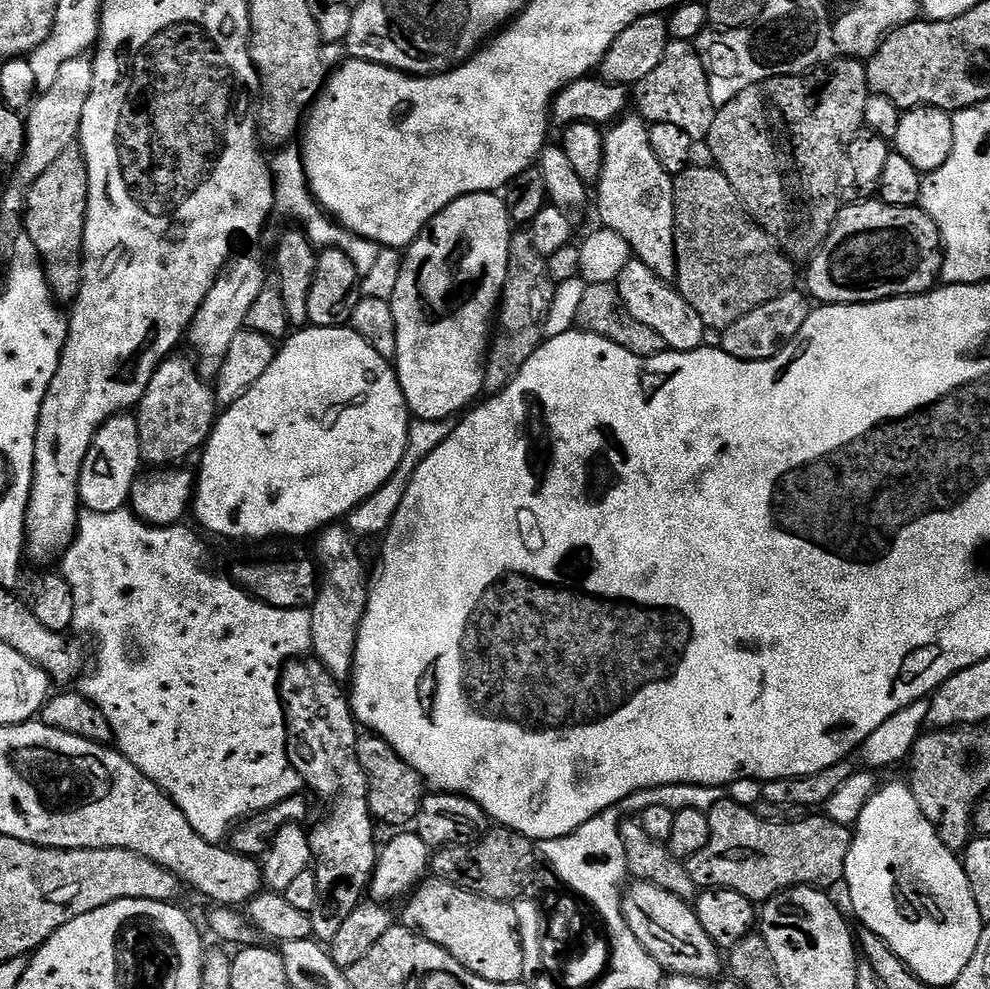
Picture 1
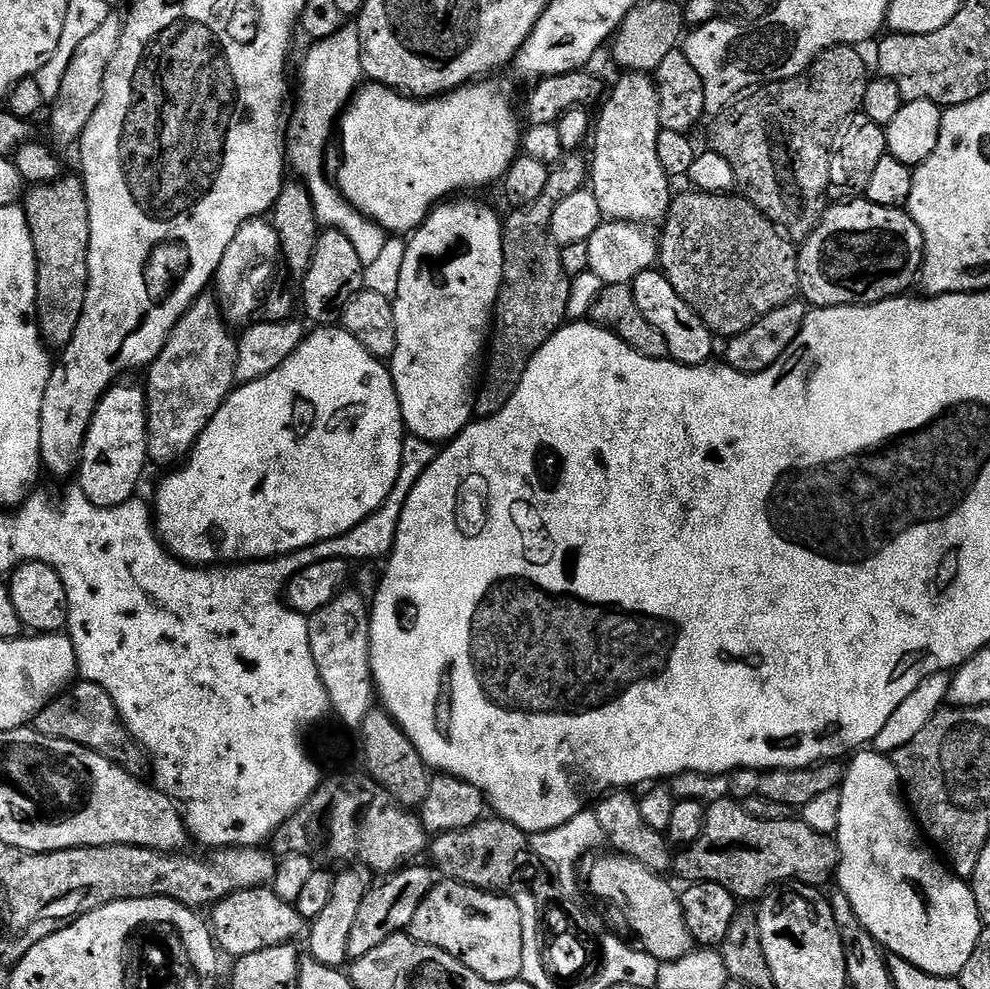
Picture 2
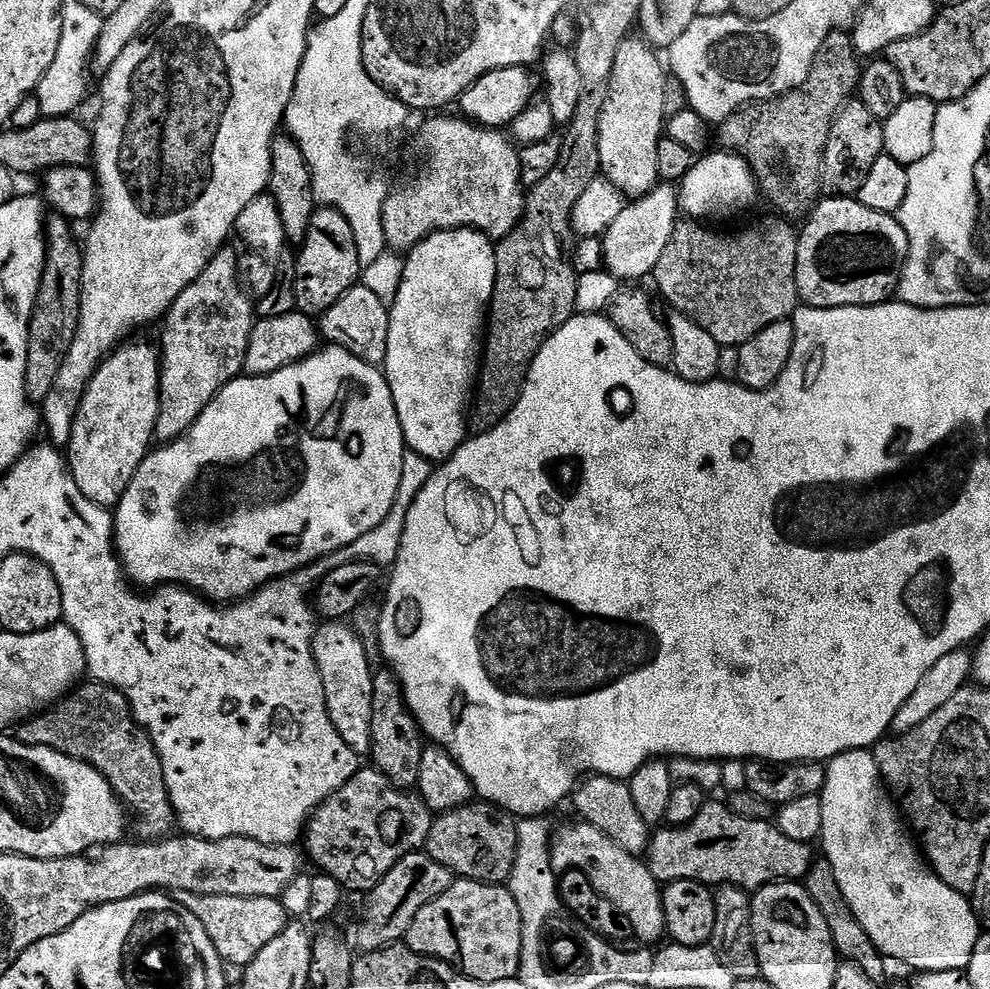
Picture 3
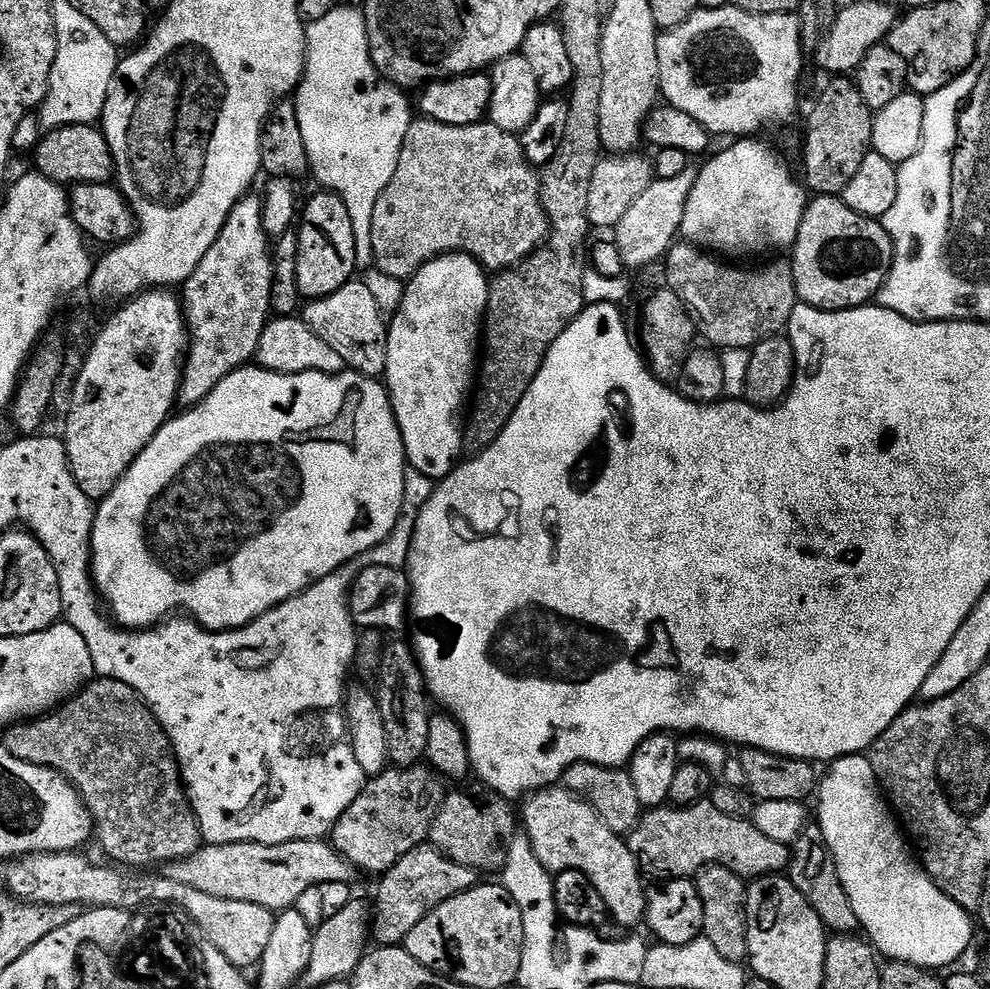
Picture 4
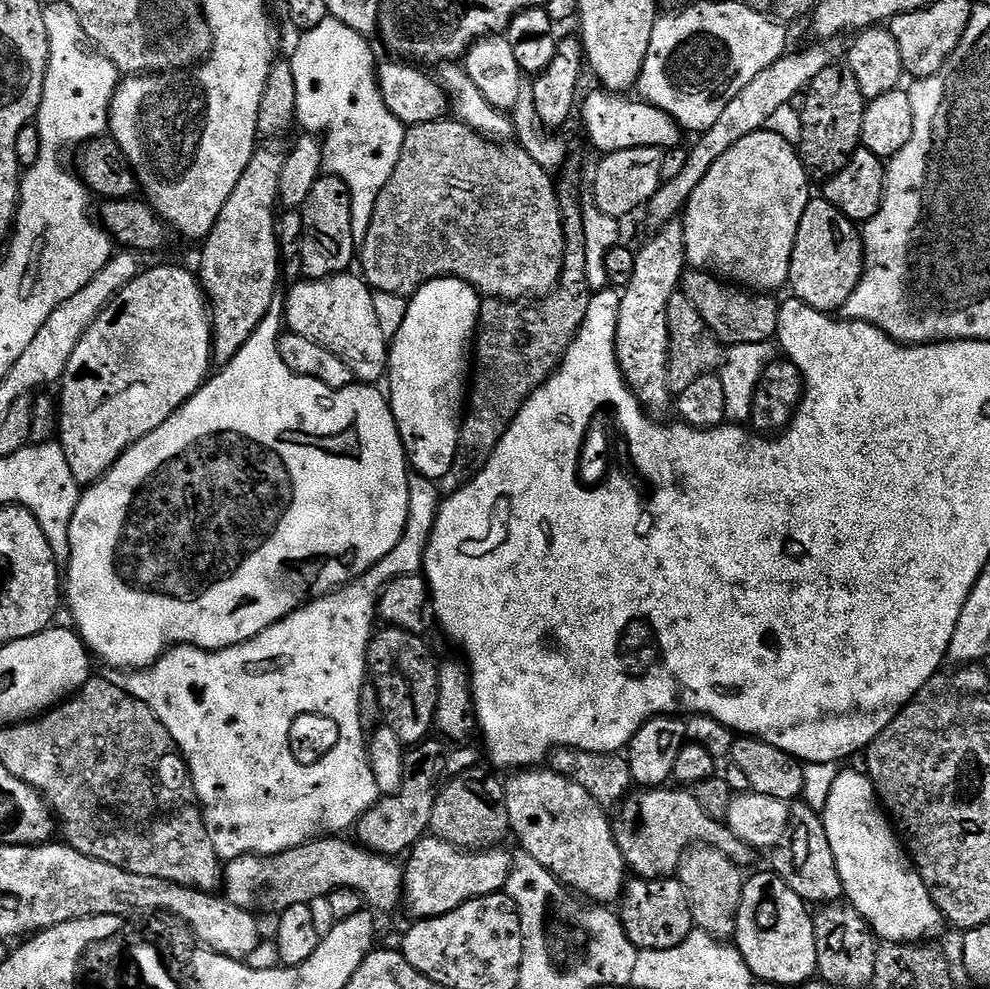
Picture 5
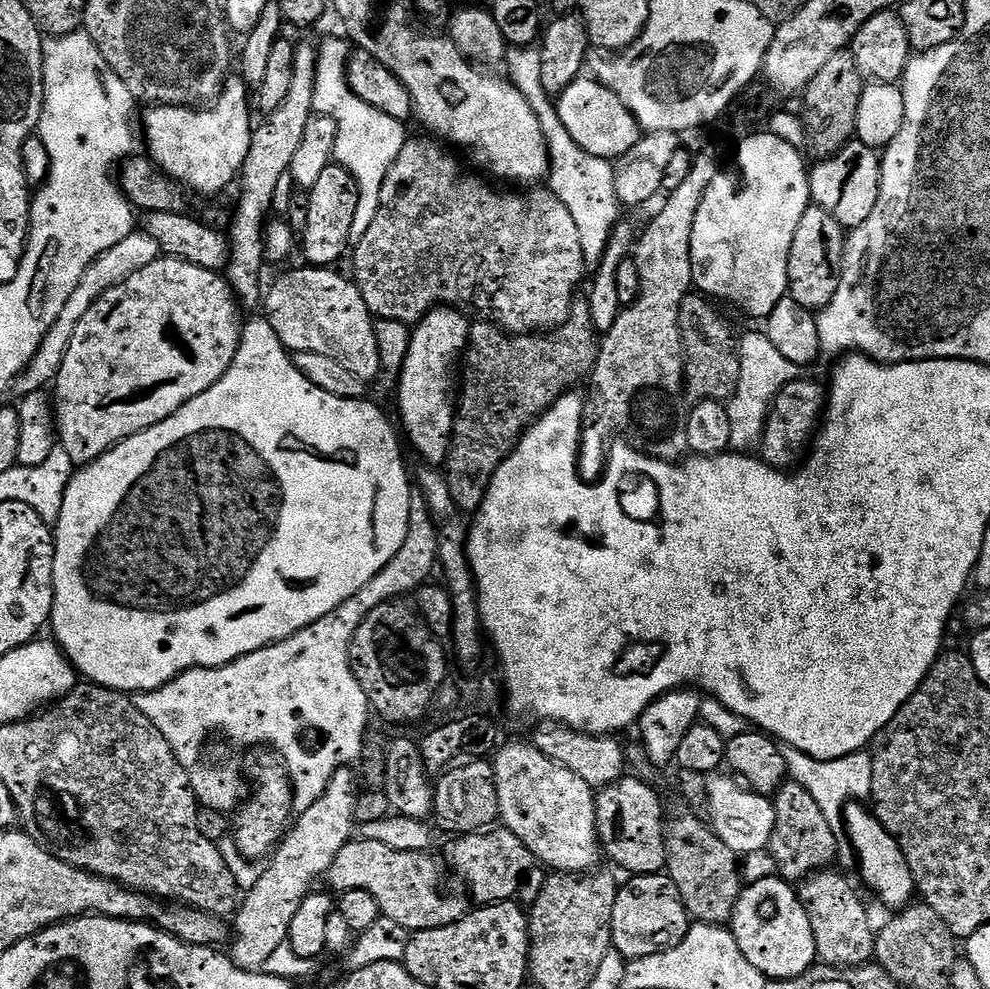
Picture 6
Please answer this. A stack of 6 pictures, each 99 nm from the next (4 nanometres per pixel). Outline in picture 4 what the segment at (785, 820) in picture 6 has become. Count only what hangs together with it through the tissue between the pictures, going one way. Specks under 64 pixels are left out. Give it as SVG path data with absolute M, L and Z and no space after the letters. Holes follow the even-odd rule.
M819 826L806 827L796 842L791 845L786 875L798 890L798 894L802 894L806 902L810 902L814 914L818 914L818 918L829 933L856 934L861 931L858 914L854 914L854 906L850 906L846 886L842 886L838 866L834 862L828 844L824 841Z

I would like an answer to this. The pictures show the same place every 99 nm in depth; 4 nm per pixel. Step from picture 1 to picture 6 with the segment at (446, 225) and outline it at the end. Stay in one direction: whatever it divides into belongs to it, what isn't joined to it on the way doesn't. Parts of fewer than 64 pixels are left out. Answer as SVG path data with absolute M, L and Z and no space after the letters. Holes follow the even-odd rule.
M441 306L428 311L428 313L420 320L419 324L415 325L415 327L411 329L412 341L410 342L410 350L406 354L404 367L401 368L398 373L398 379L400 379L400 420L404 423L405 432L403 432L403 435L406 437L406 440L406 435L408 435L408 440L414 447L416 447L417 454L424 459L424 462L427 462L432 466L440 466L447 461L448 448L452 445L452 427L456 425L456 414L454 411L454 388L452 392L452 375L454 375L455 372L457 375L458 365L461 363L462 357L468 346L468 334L470 331L470 320L467 320L467 318L460 312L463 311L456 306Z

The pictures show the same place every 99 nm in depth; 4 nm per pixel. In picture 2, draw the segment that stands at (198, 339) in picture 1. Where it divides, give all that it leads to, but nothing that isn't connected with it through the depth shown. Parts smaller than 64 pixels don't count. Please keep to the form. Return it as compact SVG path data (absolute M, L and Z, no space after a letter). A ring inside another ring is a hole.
M271 219L248 220L240 227L238 234L234 234L226 254L222 254L214 281L214 295L220 304L220 313L229 325L247 325L259 313L268 286L277 275L276 264L278 268L281 260L280 239Z

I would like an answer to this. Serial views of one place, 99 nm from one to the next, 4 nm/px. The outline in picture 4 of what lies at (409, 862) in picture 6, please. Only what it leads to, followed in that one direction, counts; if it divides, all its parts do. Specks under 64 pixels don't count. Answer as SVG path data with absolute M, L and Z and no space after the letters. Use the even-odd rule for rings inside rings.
M327 839L295 840L281 844L204 844L194 854L172 864L165 864L163 875L169 876L174 882L182 882L182 886L194 886L194 890L202 890L202 894L210 894L210 898L230 898L230 902L254 902L254 906L266 906L273 914L285 912L287 908L296 907L298 898L306 894L306 890L319 888L326 882L346 882L352 884L357 869L350 861L342 858Z

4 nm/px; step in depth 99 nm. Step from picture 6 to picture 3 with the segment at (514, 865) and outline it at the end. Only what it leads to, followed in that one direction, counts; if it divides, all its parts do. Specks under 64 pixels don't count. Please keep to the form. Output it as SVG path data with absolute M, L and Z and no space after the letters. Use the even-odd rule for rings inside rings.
M424 850L412 852L406 858L402 858L402 862L395 864L390 874L386 874L386 878L378 882L375 890L367 893L368 905L356 924L355 947L360 947L359 951L366 953L399 945L407 937L410 922L414 922L418 910L422 910L422 906L434 902L434 898L450 890L454 872L452 873L448 867L447 863L434 862L434 858L430 858Z

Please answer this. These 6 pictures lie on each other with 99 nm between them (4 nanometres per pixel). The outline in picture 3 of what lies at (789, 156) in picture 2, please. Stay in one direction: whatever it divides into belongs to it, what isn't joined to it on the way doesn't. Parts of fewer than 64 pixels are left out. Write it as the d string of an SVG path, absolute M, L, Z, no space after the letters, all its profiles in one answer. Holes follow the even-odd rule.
M837 30L826 38L824 46L802 86L785 96L741 108L718 128L719 147L736 153L752 167L763 199L765 196L784 218L807 217L821 199L820 174L830 126L860 86L862 60L853 47L851 35Z

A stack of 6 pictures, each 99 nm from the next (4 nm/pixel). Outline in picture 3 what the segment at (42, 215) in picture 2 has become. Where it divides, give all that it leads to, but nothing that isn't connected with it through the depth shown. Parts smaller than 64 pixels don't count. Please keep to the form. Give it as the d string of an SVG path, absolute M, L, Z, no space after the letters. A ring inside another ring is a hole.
M59 214L47 217L44 230L44 273L28 327L28 353L24 375L28 398L32 402L42 402L50 394L50 390L54 390L54 382L58 382L62 362L66 362L66 354L70 354L70 346L74 343L74 334L78 330L84 253L81 241L72 237L72 228L73 225Z

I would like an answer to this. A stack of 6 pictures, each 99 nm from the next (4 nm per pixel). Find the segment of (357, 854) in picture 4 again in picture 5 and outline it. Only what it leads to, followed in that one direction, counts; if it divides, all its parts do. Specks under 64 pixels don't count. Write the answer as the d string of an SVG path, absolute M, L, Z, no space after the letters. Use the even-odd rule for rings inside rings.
M429 738L415 745L404 757L404 785L393 796L381 795L380 801L360 817L354 825L355 839L370 851L393 858L399 857L399 852L411 850L432 827L434 802L440 796L440 789L448 781L475 769L472 767L479 762L481 749L474 745L472 742L449 742L443 738Z

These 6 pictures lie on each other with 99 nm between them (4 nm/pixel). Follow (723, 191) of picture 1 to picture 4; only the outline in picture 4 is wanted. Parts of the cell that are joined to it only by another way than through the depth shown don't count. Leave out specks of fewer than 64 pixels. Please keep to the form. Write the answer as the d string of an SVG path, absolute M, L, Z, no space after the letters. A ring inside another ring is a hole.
M676 242L669 248L662 260L667 287L682 298L688 312L698 325L698 332L709 345L716 350L747 348L749 350L761 344L766 338L781 335L787 329L794 314L798 297L794 286L794 274L787 259L776 260L773 264L764 264L761 268L735 268L735 263L725 262L705 249L687 242Z

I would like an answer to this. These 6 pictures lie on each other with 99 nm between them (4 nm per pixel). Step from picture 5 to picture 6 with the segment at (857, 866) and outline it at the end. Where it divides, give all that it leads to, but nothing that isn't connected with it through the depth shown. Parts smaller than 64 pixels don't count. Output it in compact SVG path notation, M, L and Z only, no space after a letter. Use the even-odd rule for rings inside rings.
M853 802L844 808L843 827L848 828L847 843L851 844L856 854L860 876L864 884L891 910L907 908L913 903L916 883L910 874L910 866L906 866L906 858L898 846L898 842L878 822L875 812L863 803Z

